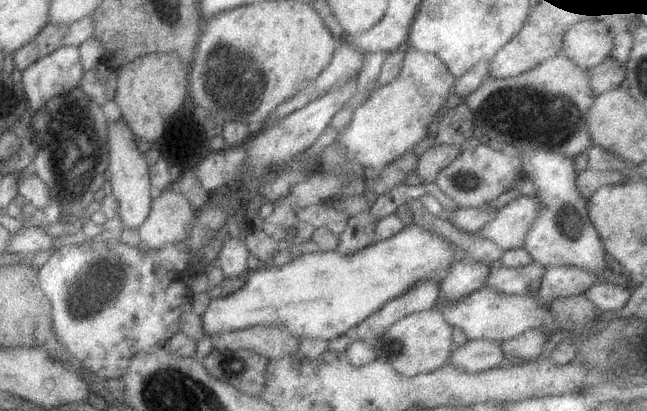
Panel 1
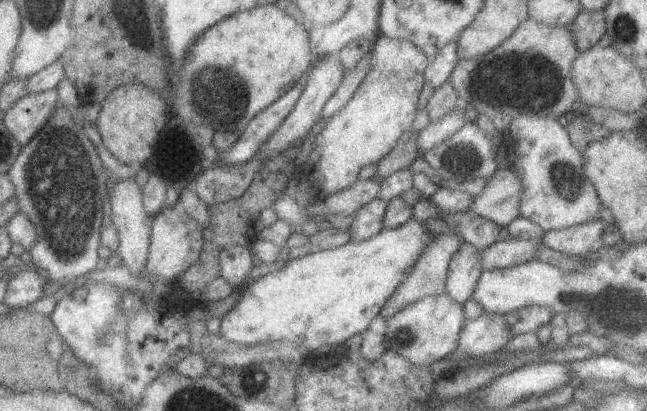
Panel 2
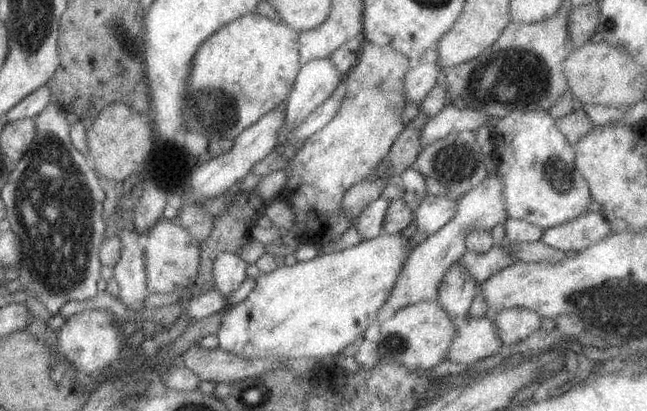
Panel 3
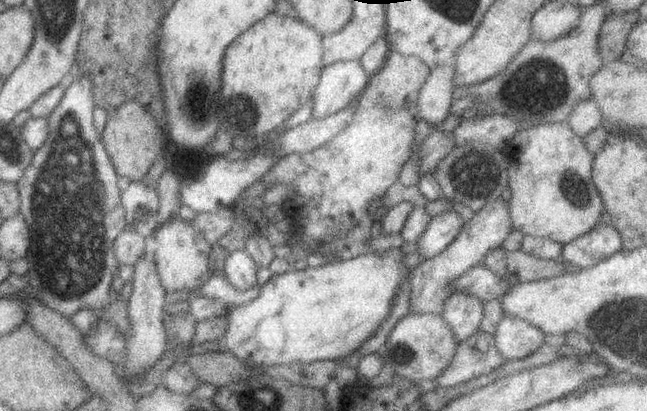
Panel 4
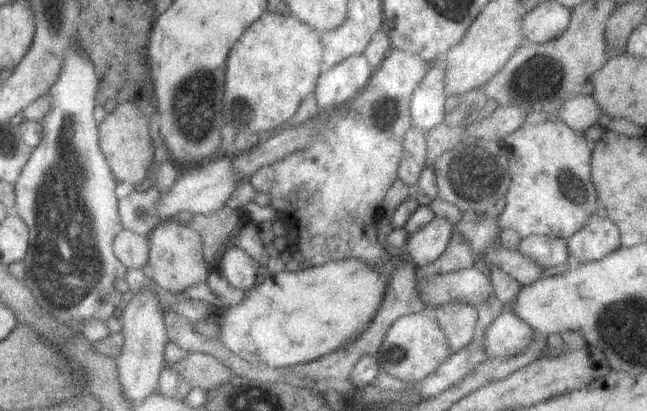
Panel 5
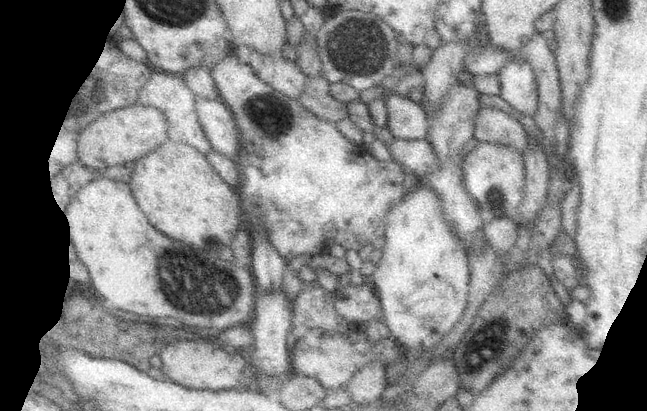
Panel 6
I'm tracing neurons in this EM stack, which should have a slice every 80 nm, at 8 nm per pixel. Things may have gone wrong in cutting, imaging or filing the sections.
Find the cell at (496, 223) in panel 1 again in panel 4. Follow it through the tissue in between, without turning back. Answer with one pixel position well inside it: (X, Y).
(430, 285)

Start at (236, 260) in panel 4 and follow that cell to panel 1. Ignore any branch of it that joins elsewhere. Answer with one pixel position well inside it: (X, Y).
(233, 255)

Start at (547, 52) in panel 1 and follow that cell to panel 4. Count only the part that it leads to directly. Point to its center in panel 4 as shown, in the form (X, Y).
(506, 26)

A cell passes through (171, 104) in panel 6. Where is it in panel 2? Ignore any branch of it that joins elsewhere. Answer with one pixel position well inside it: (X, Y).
(361, 22)

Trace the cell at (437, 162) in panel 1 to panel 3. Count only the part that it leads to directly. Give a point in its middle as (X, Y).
(450, 120)

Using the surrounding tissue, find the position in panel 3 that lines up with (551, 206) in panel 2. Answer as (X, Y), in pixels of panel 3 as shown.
(548, 206)

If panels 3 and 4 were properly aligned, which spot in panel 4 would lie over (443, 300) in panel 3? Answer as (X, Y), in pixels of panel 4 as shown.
(458, 312)

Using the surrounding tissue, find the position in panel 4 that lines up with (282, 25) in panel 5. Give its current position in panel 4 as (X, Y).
(282, 24)

